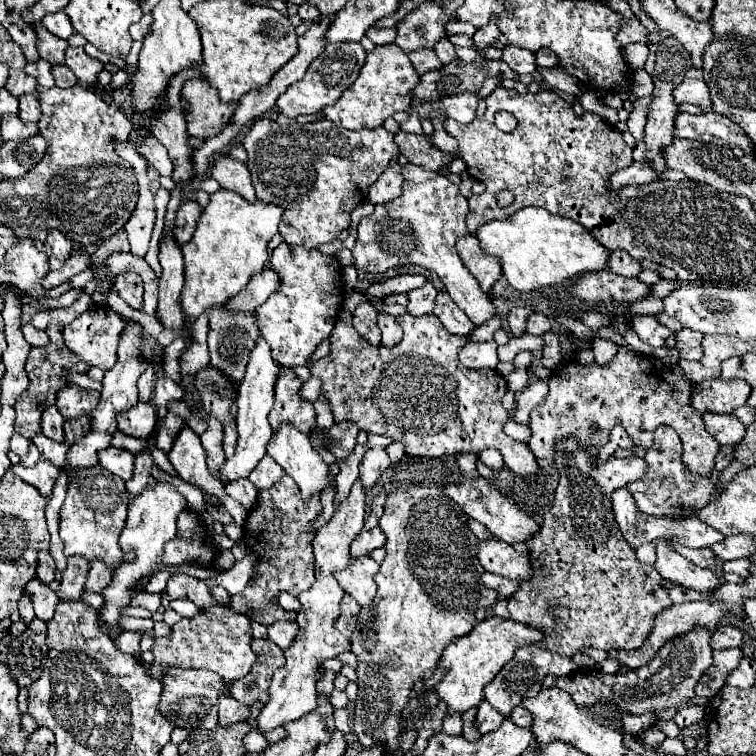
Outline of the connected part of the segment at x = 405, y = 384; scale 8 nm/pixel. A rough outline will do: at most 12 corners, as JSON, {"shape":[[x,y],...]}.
{"shape":[[340,312],[312,362],[334,422],[410,456],[496,448],[538,472],[502,430],[508,386],[470,370],[434,314],[368,344]]}

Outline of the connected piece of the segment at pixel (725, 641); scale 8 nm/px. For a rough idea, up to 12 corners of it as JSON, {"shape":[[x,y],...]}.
{"shape":[[720,624],[710,640],[712,650],[740,648],[742,632]]}

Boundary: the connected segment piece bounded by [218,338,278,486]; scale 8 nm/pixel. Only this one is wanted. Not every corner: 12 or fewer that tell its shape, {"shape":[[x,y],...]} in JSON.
{"shape":[[258,338],[238,390],[236,452],[222,486],[248,478],[272,436],[278,364]]}

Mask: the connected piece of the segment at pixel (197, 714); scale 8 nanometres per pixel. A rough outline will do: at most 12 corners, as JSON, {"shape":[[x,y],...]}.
{"shape":[[168,668],[158,710],[178,728],[216,728],[222,678]]}

